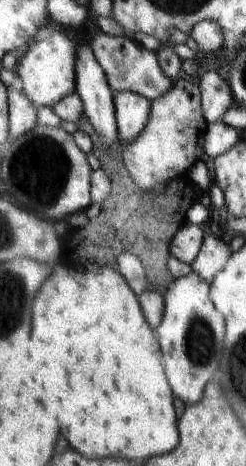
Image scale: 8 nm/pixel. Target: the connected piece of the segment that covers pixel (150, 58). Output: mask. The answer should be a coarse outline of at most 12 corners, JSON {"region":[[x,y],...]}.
{"region":[[101,32],[92,50],[113,92],[151,101],[172,81],[156,52]]}

